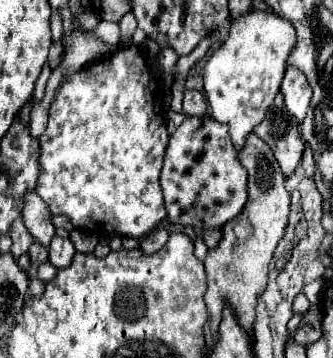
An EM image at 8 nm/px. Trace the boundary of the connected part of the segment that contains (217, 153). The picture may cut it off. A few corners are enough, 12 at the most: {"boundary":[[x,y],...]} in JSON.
{"boundary":[[186,116],[160,176],[174,224],[220,228],[248,174],[212,116]]}

